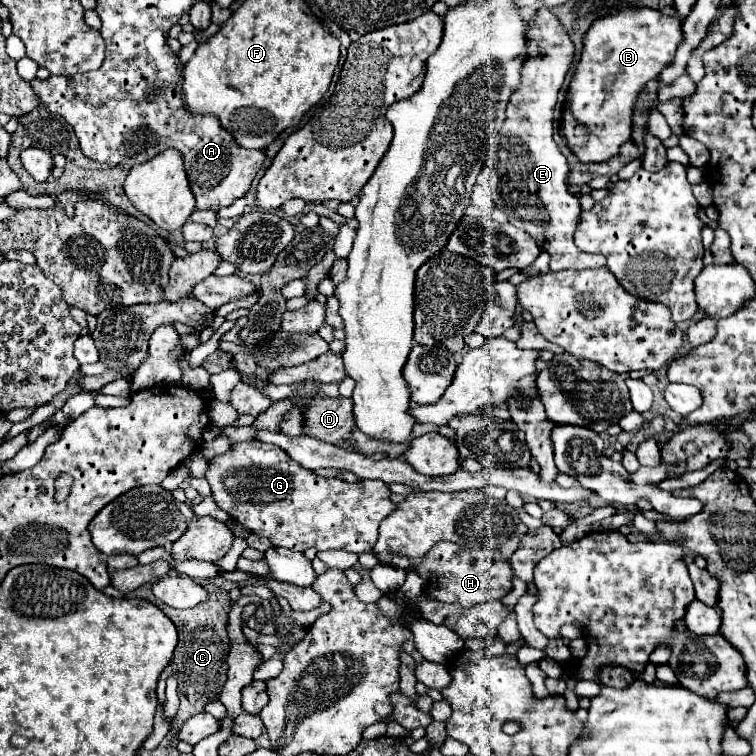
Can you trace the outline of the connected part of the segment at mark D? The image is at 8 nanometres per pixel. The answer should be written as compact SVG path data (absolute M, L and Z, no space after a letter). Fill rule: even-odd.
M322 394L304 396L304 434L310 438L318 438L322 442L346 442L352 438L352 430L356 428L352 414L352 398L328 398Z

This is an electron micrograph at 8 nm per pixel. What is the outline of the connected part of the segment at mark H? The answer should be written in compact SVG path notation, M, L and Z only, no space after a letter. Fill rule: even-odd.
M438 542L432 550L426 552L426 558L422 558L422 564L416 568L422 582L422 592L440 602L448 604L460 604L464 608L472 608L476 604L482 604L486 600L500 600L508 592L512 592L512 566L510 558L502 558L498 550L492 550L494 562L486 562L484 548L472 548L470 552L464 550L464 546L456 542Z

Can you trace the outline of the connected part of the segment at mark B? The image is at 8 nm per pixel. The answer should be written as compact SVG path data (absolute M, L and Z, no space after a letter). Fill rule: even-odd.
M628 10L602 16L592 22L584 36L584 50L570 82L562 134L568 148L582 162L606 162L618 154L620 146L632 134L632 110L646 82L658 74L674 58L674 50L682 42L682 22L660 14L658 10L636 10L638 18L628 20Z

